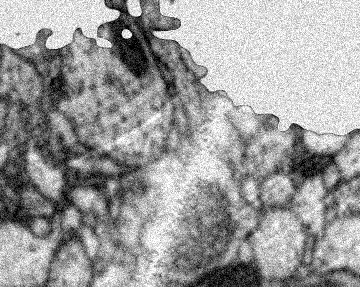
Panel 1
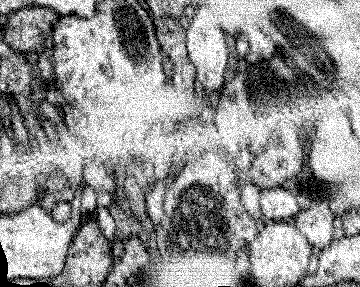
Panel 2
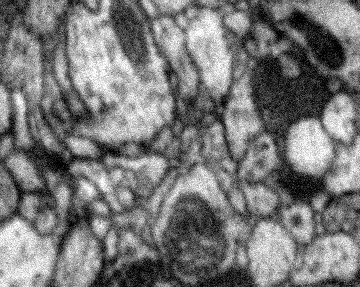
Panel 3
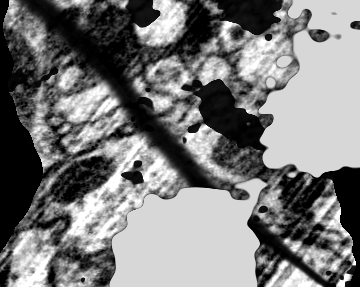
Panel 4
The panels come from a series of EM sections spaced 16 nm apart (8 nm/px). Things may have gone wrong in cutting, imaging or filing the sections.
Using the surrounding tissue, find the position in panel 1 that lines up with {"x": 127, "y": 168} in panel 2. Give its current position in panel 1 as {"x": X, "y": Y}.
{"x": 125, "y": 193}

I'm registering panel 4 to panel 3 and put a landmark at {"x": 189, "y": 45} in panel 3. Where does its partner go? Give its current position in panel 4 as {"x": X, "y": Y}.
{"x": 92, "y": 119}

